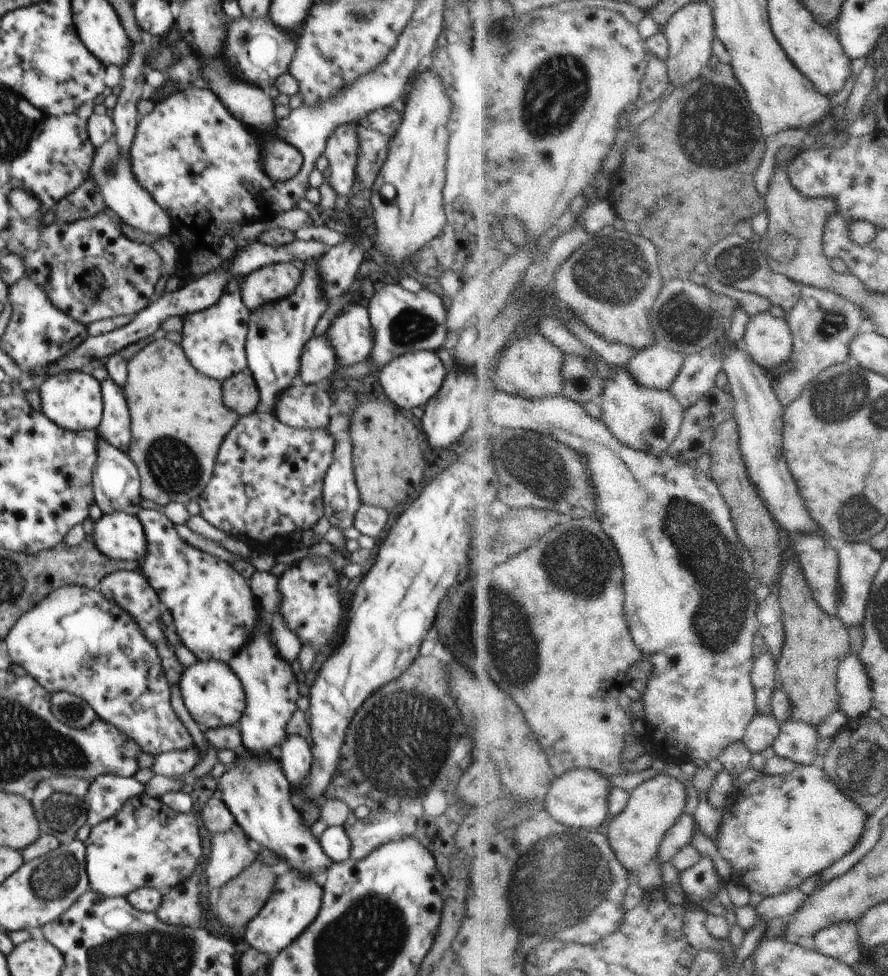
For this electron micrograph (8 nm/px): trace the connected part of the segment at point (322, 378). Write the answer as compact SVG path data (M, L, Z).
M312 335L302 348L298 376L307 385L325 385L328 376L337 368L336 352L330 340L326 338L326 335Z

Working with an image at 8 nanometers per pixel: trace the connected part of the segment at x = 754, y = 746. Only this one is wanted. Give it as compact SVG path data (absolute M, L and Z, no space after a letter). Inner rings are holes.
M772 714L772 716L756 715L743 740L746 741L750 752L760 754L775 746L782 728L783 725L778 722L775 714Z

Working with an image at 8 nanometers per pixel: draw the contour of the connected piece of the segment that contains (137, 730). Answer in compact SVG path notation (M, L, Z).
M64 586L50 592L32 610L20 616L3 642L11 662L22 666L40 686L49 693L69 692L84 699L100 719L130 736L144 754L157 757L194 745L193 736L171 705L171 684L164 674L156 646L148 642L126 610L108 600L98 589Z

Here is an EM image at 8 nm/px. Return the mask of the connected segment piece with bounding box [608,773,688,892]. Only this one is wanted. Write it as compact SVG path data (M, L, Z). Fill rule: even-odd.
M658 774L631 791L631 802L620 816L610 824L608 835L620 862L631 872L636 872L637 882L647 892L666 887L662 880L660 848L668 832L679 823L686 812L688 790L682 780L668 774Z

